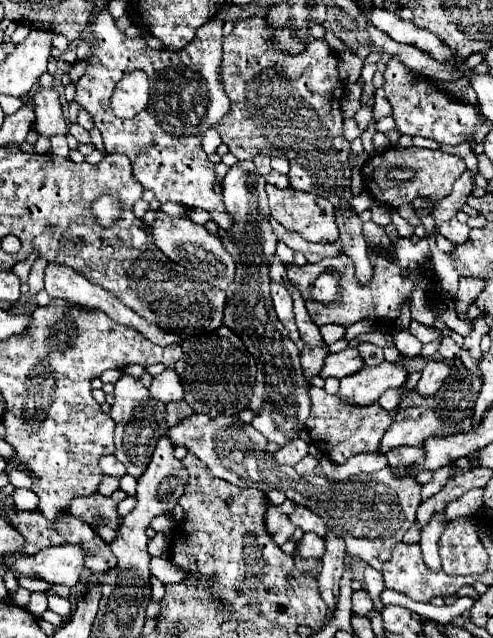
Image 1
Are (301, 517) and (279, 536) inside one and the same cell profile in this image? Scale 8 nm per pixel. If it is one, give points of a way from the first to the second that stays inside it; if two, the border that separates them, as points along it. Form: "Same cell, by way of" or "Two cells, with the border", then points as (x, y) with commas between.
Two cells, with the border (296, 528), (292, 521), (290, 521), (289, 515), (294, 512), (298, 504)

